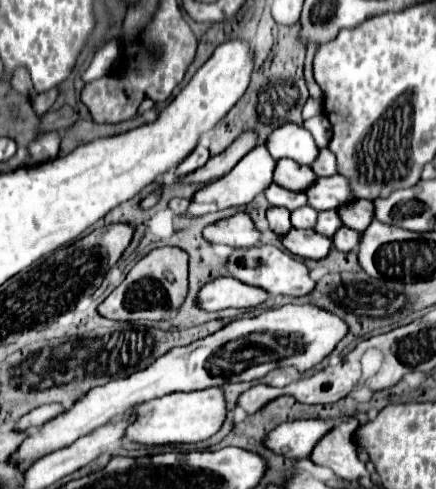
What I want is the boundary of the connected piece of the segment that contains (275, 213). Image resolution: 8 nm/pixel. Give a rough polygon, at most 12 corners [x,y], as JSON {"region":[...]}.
{"region":[[269,206],[267,220],[275,234],[291,230],[289,210]]}

